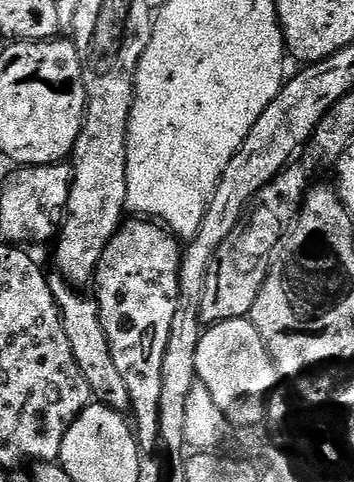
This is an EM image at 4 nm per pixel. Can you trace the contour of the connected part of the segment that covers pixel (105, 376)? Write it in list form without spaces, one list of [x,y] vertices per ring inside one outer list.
[[[54,277],[50,279],[50,288],[54,291],[54,299],[62,310],[62,324],[68,333],[68,341],[72,345],[72,353],[80,365],[80,373],[88,381],[91,392],[107,407],[123,413],[131,410],[128,385],[124,385],[124,377],[120,377],[120,369],[116,369],[116,361],[112,357],[112,349],[108,337],[104,333],[104,325],[98,312],[97,302],[93,298],[85,299],[85,294],[71,287],[66,279]]]

